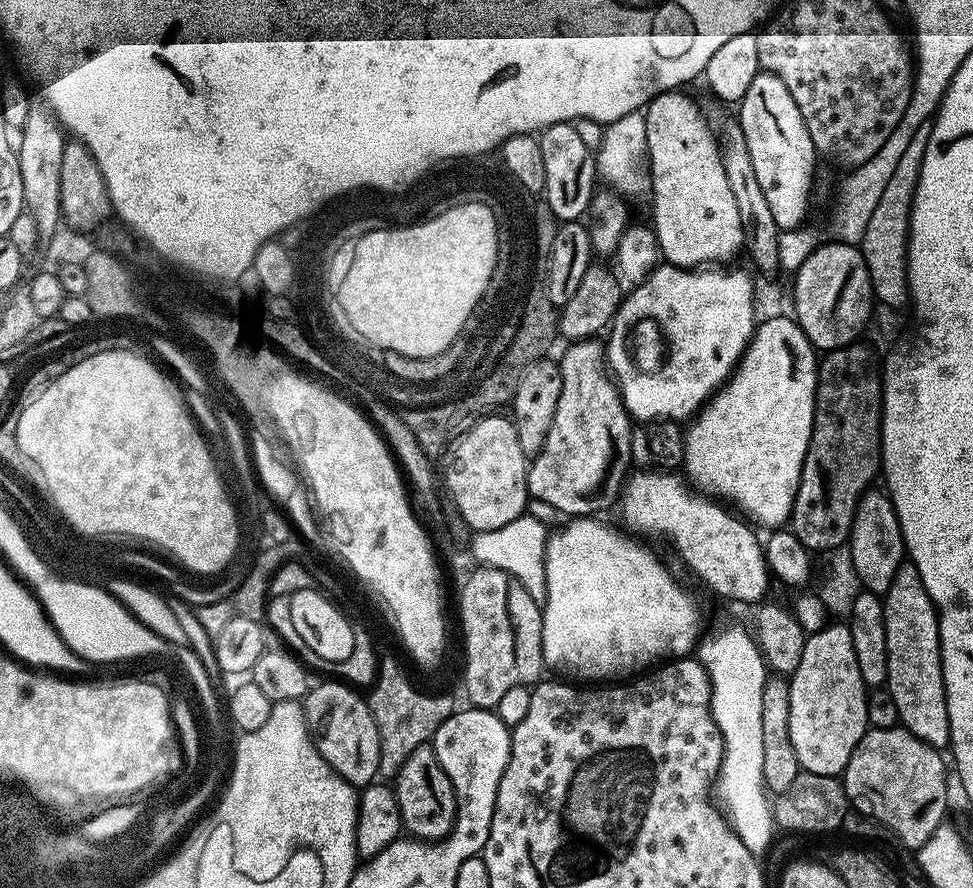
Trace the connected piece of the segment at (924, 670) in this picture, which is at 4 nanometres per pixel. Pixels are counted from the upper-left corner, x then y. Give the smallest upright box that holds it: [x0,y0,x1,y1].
[882,562,952,749]

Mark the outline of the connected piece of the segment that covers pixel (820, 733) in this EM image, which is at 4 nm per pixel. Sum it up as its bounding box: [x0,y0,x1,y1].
[788,623,870,777]

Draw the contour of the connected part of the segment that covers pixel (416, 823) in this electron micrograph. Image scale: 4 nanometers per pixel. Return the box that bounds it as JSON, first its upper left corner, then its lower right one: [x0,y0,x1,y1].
[394,743,456,842]

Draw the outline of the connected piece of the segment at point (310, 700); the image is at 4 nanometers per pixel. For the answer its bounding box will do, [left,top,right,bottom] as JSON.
[306,683,380,786]

